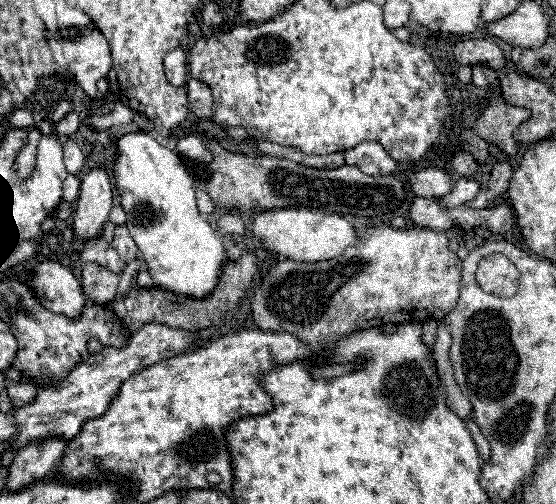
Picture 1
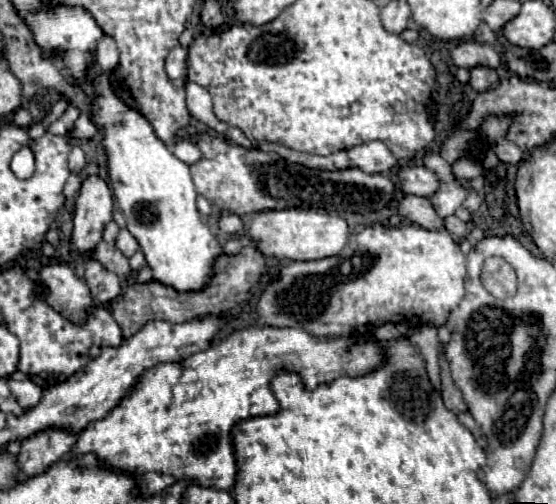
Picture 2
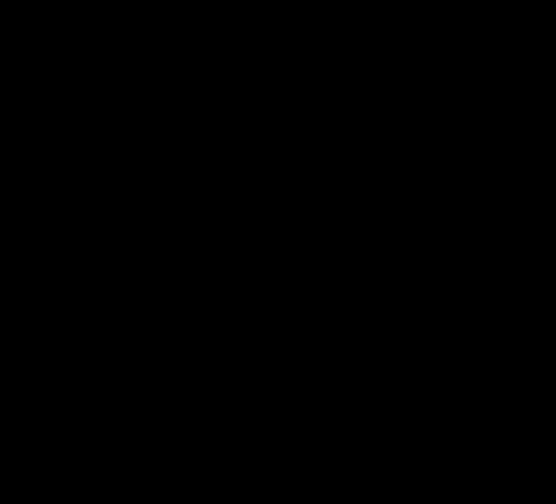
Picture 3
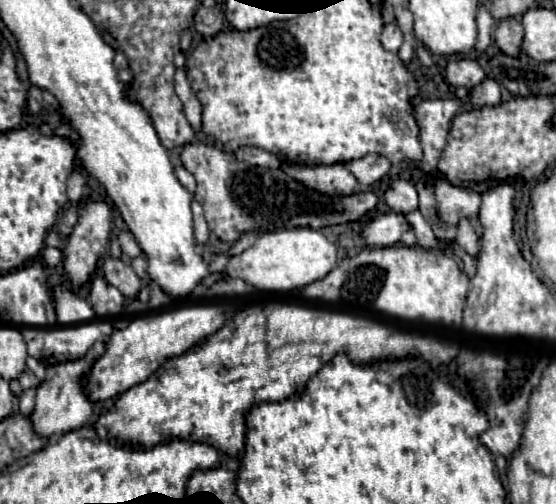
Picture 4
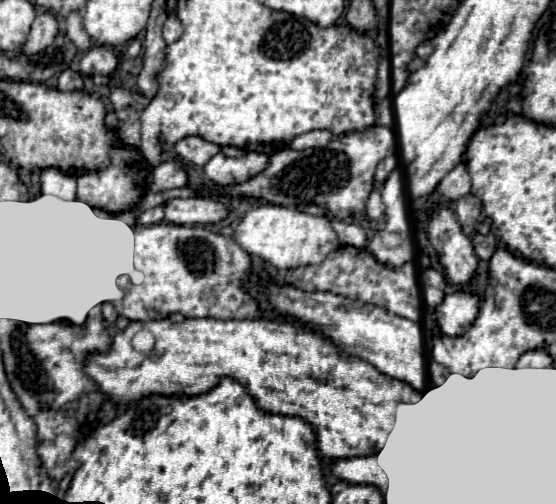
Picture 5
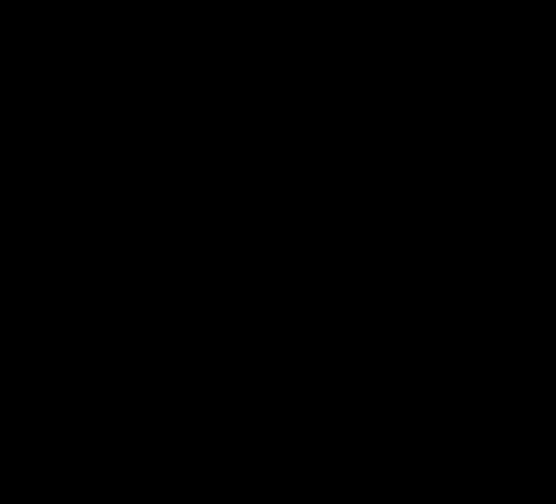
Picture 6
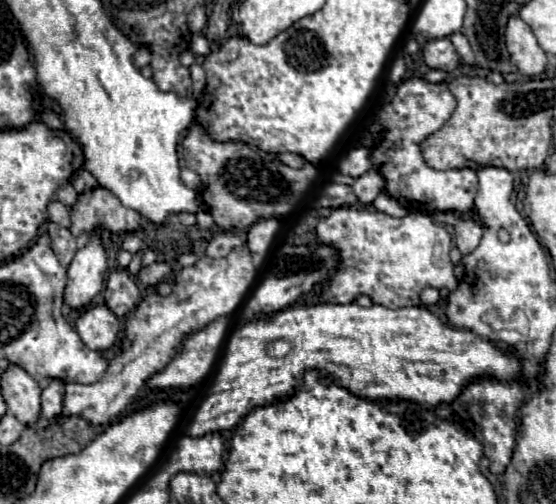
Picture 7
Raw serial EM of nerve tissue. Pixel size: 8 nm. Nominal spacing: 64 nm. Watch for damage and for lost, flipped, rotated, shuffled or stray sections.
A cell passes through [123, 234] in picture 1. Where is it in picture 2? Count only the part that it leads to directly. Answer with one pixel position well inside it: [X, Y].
[128, 245]

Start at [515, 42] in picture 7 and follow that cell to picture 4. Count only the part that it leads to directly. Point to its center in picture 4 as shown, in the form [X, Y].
[509, 36]

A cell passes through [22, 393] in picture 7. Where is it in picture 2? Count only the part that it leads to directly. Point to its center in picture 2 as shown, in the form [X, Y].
[0, 350]

